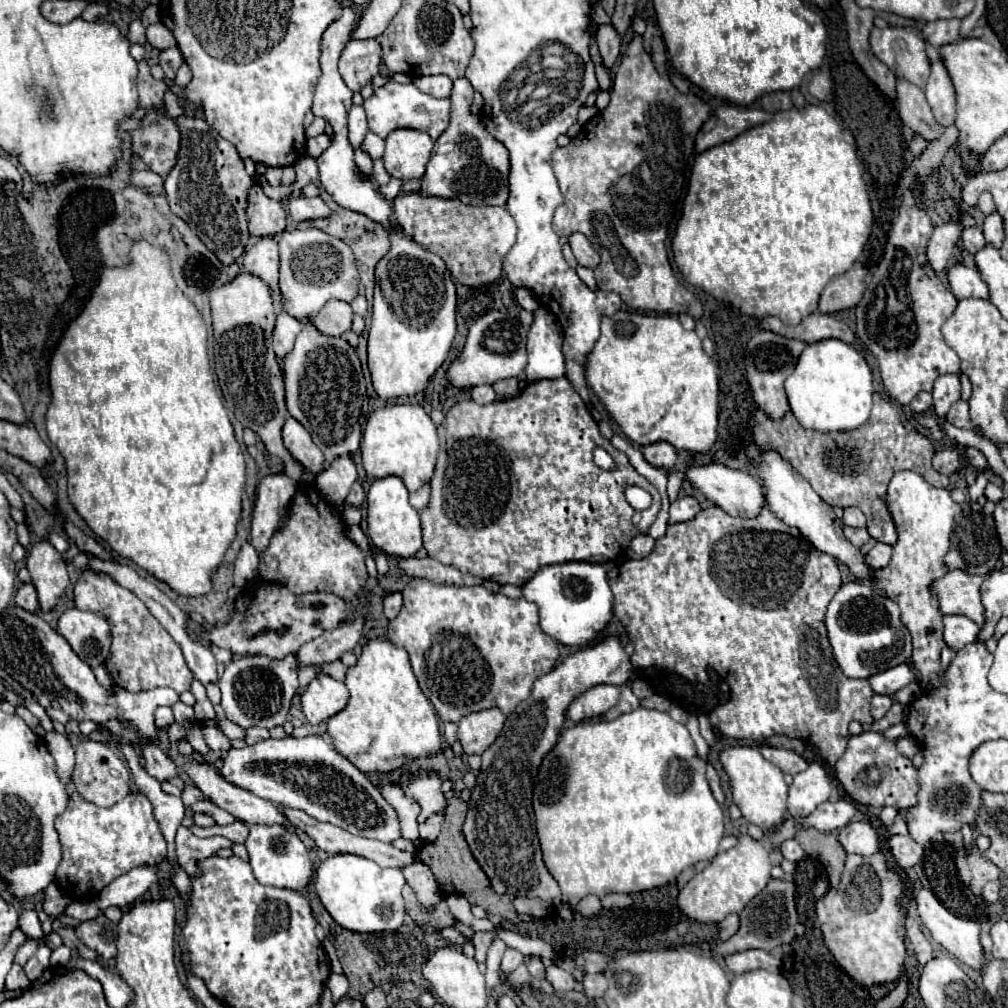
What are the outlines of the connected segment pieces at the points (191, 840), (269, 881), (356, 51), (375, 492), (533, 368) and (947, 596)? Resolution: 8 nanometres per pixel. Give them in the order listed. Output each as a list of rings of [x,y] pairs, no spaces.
[[[182,825],[178,827],[178,833],[176,833],[176,855],[178,855],[178,863],[192,877],[202,877],[202,871],[198,867],[200,861],[212,857],[222,847],[232,847],[232,841],[228,841],[224,837],[198,839],[190,829],[186,829]]]
[[[250,825],[250,833],[246,839],[246,849],[250,855],[250,867],[254,877],[262,885],[284,887],[292,891],[300,891],[310,883],[312,863],[304,843],[298,839],[296,831],[286,825]]]
[[[376,39],[366,41],[348,41],[340,57],[340,75],[344,83],[360,93],[362,87],[370,85],[384,67],[382,47]]]
[[[396,475],[376,479],[368,491],[368,537],[384,553],[402,559],[414,557],[422,547],[418,511],[408,501],[408,489],[404,481]]]
[[[546,307],[534,311],[534,323],[528,331],[528,365],[526,381],[558,379],[564,377],[564,355],[562,355],[562,325],[554,319],[554,313]]]
[[[960,569],[948,571],[946,577],[942,577],[932,585],[932,589],[940,599],[940,611],[944,615],[948,613],[966,615],[968,619],[978,623],[978,627],[984,627],[986,611],[982,605],[980,587],[986,577],[988,575],[970,575]]]

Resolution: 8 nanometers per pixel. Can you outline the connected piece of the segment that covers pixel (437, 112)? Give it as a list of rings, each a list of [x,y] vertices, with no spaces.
[[[390,81],[384,87],[378,87],[376,93],[364,101],[364,109],[368,115],[370,129],[382,137],[386,137],[390,131],[394,131],[394,127],[414,127],[414,129],[426,131],[436,141],[450,125],[452,103],[450,103],[450,99],[436,99],[432,95],[426,95],[426,93],[418,91],[412,83],[402,85],[402,83]]]

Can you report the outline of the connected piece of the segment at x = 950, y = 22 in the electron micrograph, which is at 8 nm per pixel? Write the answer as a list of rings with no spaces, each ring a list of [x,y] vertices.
[[[942,19],[942,21],[926,23],[922,29],[922,37],[928,39],[934,47],[944,47],[944,45],[960,39],[960,35],[958,35],[960,23],[962,23],[960,19]]]

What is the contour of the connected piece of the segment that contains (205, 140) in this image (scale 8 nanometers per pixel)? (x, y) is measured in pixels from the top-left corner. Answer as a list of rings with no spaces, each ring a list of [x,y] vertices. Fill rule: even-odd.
[[[182,117],[178,119],[182,145],[178,163],[164,181],[164,195],[172,213],[182,217],[204,245],[218,255],[218,259],[228,267],[234,263],[248,243],[248,191],[254,185],[252,177],[244,169],[244,161],[238,149],[220,137],[204,117]]]

